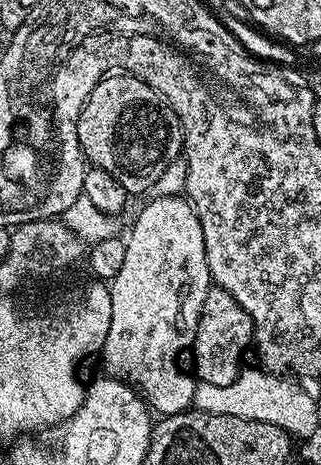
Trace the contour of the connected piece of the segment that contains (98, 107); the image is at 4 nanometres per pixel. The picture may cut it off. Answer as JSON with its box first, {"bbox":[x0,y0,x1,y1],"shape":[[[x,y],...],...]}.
{"bbox":[79,75,183,195],"shape":[[[106,75],[91,91],[79,115],[79,147],[92,168],[107,171],[123,183],[126,193],[136,195],[152,190],[160,181],[167,165],[182,156],[183,134],[175,111],[146,81],[132,75]]]}

